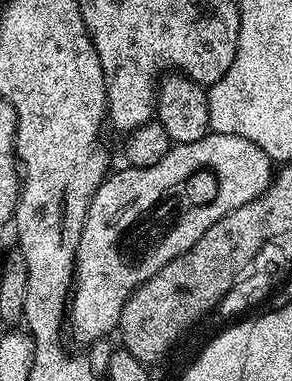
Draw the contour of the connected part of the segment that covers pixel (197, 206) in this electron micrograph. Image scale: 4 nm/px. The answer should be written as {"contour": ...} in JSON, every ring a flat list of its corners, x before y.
{"contour":[[210,132,203,140,174,144,156,166,143,168,123,167,123,172,107,175,94,191,88,214,84,218,84,230,80,234,80,246,74,259,74,283,68,301,68,328,78,335,82,344,90,344,101,336,112,333,118,327,118,319,124,310,124,302,152,274,156,274,168,262,184,254,224,214,252,202,266,190,272,179,272,161,248,138,232,134]]}

